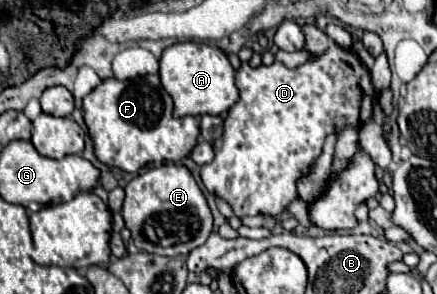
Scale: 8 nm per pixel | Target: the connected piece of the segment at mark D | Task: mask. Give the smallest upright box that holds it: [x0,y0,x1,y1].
[200,25,378,217]

